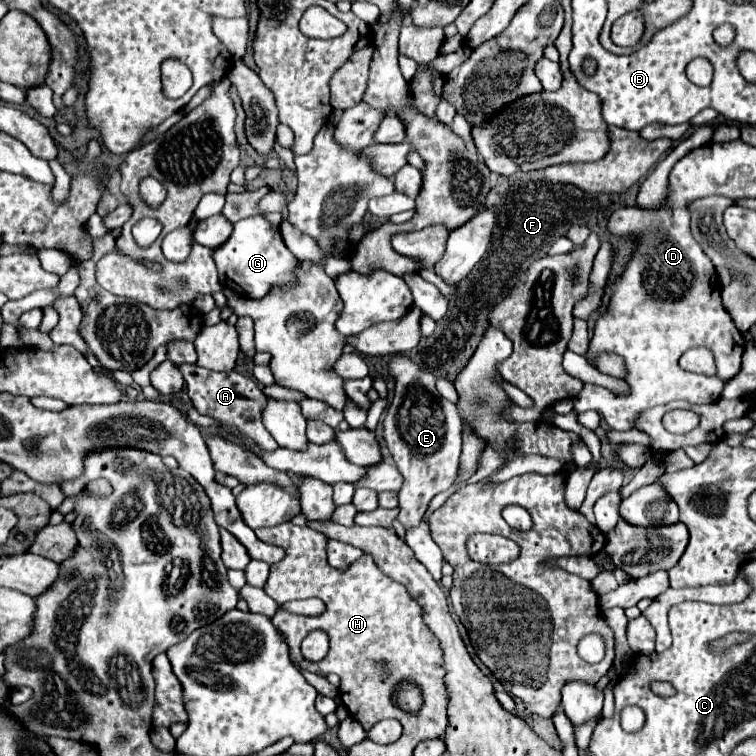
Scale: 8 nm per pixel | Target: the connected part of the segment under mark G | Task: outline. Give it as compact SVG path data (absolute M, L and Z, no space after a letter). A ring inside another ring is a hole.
M249 217L235 223L231 241L223 249L215 249L215 263L221 275L221 283L247 299L263 299L271 287L291 285L291 273L295 271L297 257L285 247L279 227L271 225L265 217Z

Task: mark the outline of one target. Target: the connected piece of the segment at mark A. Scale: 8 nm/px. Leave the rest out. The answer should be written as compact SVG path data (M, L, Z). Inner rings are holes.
M179 365L179 371L183 373L183 379L187 385L187 395L193 401L193 407L201 415L211 415L211 417L223 421L227 427L235 427L243 435L251 437L261 449L274 451L279 447L272 435L267 433L265 425L261 423L261 411L263 411L267 399L253 379L249 379L237 371L215 373L215 371L197 367L197 365Z

